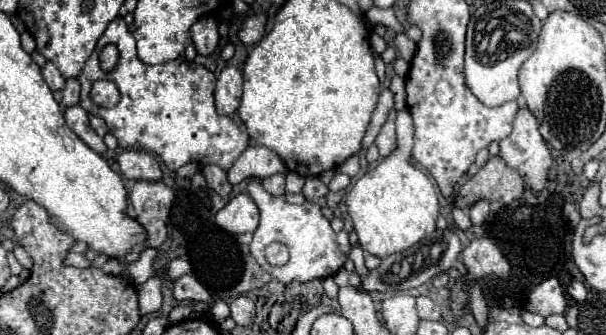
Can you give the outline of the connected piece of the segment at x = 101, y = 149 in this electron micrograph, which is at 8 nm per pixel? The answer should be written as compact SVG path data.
M79 105L67 107L67 109L65 109L65 123L67 123L67 127L69 127L77 137L81 137L81 139L83 139L93 151L97 151L99 155L103 155L103 153L107 151L103 139L91 129L85 109L81 109Z

